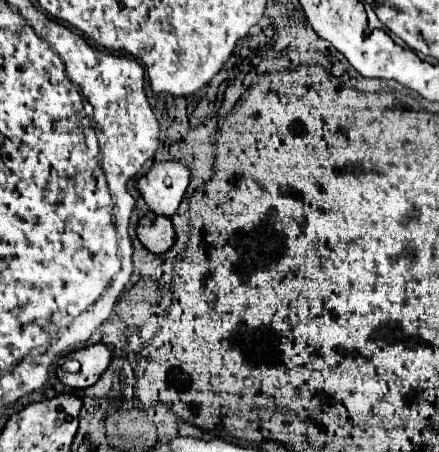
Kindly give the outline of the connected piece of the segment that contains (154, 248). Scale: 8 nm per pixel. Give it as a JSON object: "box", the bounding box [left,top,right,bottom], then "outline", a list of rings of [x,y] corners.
{"box":[136,212,176,254],"outline":[[[148,212],[146,216],[140,218],[136,234],[138,234],[140,242],[152,254],[166,252],[176,240],[176,232],[174,232],[172,220],[164,218],[164,216],[158,216],[158,214],[152,214],[152,212]]]}

